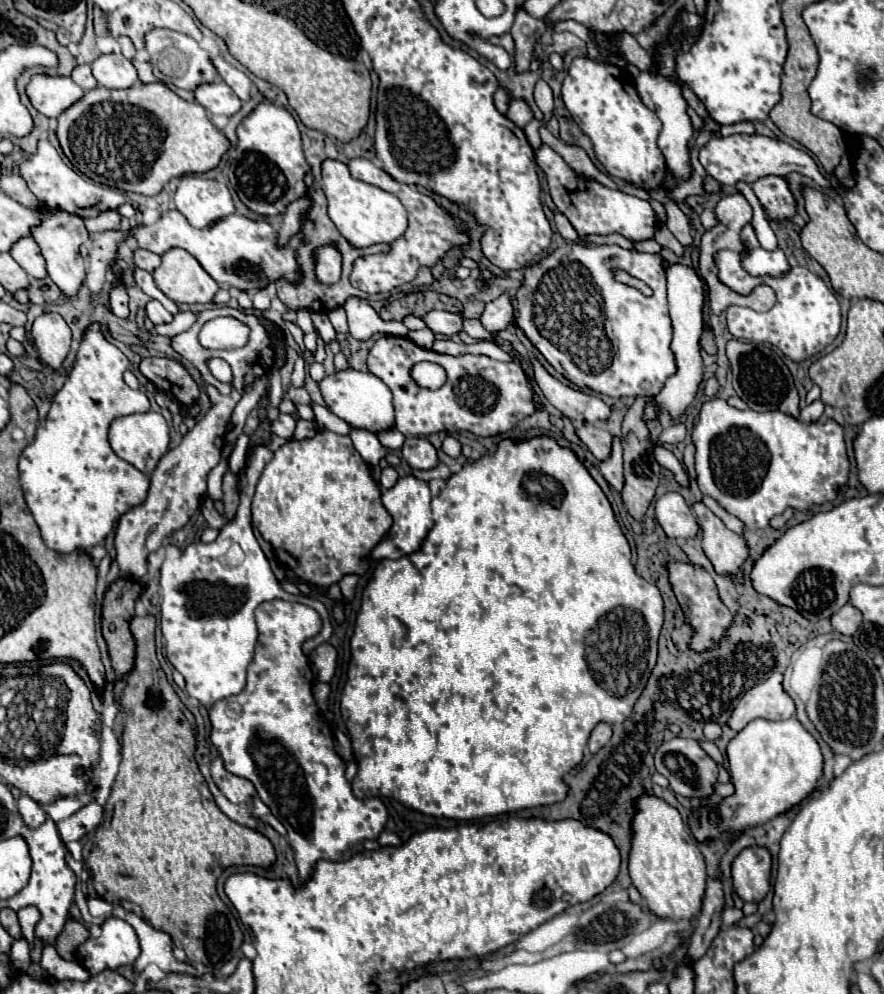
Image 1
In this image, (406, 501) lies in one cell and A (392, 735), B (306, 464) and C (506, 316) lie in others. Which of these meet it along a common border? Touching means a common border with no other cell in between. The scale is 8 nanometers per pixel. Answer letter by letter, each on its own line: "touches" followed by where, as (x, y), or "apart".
A: touches (422, 541)
B: touches (385, 508)
C: apart

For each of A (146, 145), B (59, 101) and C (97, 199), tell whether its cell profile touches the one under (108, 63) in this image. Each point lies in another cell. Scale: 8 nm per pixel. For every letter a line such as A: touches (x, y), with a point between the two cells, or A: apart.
A: touches (117, 88)
B: apart
C: apart

